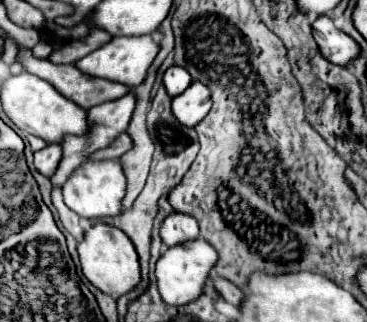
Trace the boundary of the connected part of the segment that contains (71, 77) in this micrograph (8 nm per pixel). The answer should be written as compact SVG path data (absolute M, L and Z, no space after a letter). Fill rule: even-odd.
M20 46L18 50L18 62L24 64L24 68L44 80L48 80L58 92L64 92L64 96L72 102L76 102L80 108L88 110L96 104L102 104L102 102L108 102L108 100L116 100L116 98L122 98L126 92L128 92L128 86L120 84L120 82L112 82L112 80L104 80L104 78L94 78L94 76L88 76L84 72L80 72L74 64L52 64L50 60L40 60L40 58L34 58L32 52L24 46Z

